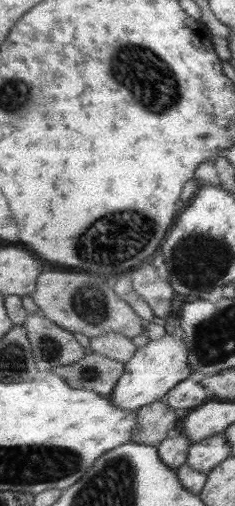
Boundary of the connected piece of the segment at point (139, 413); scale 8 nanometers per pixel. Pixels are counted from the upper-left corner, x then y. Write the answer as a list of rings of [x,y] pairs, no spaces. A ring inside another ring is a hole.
[[[163,399],[150,402],[135,412],[136,426],[129,434],[129,442],[157,446],[177,428],[177,417]]]

